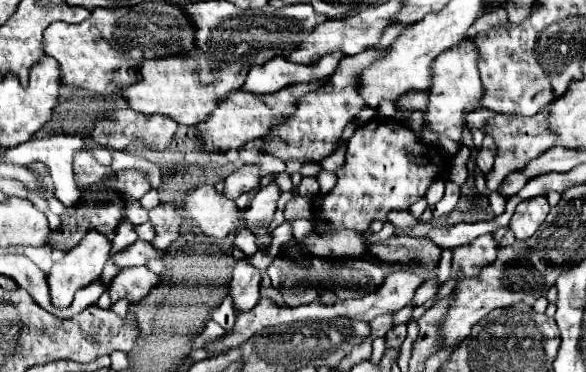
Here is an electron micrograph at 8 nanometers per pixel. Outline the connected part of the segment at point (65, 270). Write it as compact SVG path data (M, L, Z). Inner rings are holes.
M95 228L87 230L87 234L81 238L81 242L77 246L73 246L63 260L59 260L59 262L55 262L51 266L47 282L49 282L49 288L51 288L53 304L59 306L59 308L69 306L73 302L73 296L75 296L75 292L79 288L91 284L93 280L97 280L101 276L101 270L107 264L109 254L111 254L111 240L105 234L97 232Z

